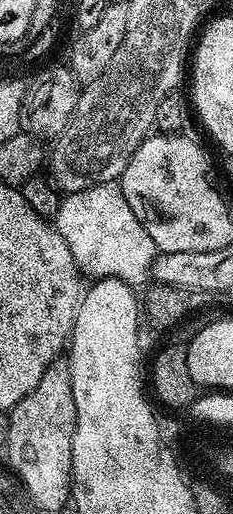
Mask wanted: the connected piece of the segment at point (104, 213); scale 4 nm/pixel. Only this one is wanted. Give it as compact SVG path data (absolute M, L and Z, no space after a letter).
M100 182L86 190L72 191L67 208L57 211L55 225L63 240L67 240L78 270L82 275L90 274L93 280L141 274L144 270L146 273L159 255L151 236L147 236L147 228L131 212L131 204L127 204L127 196L123 196L117 182Z

